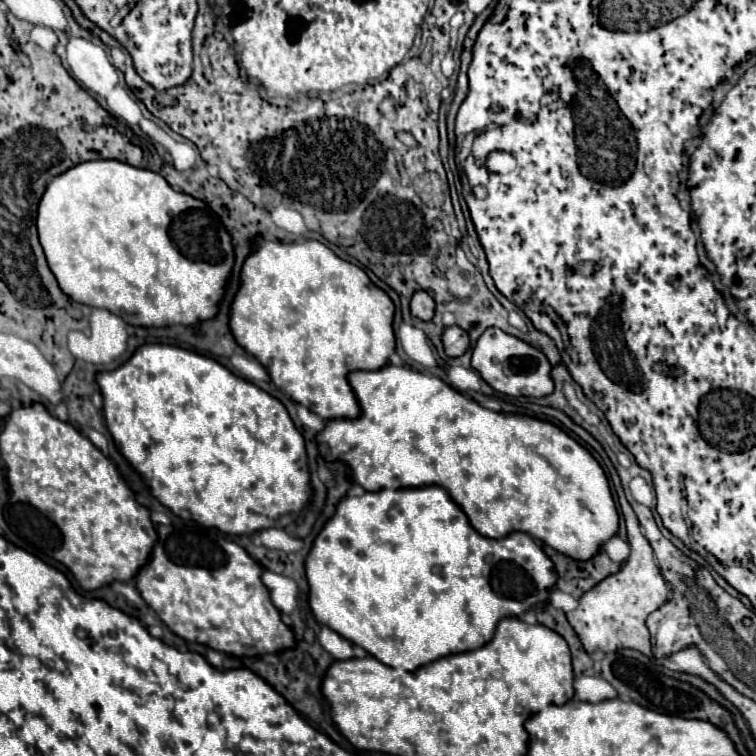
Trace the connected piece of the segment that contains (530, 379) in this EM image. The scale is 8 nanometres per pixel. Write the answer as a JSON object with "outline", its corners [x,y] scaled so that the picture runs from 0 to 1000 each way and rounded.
{"outline":[[[657,433],[642,435],[642,440],[634,446],[626,472],[623,472],[623,485],[634,491],[639,504],[649,509],[655,517],[676,522],[676,525],[721,525],[731,517],[731,504],[726,499],[729,483],[724,472],[710,462],[697,454],[692,454],[684,446],[676,446],[665,440]]]}

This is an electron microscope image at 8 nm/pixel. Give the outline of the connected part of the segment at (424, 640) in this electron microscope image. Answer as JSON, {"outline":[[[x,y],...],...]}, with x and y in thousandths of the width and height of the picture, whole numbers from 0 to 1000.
{"outline":[[[578,642],[554,644],[554,647],[533,647],[533,649],[517,649],[509,644],[509,647],[501,647],[493,652],[480,652],[478,657],[454,657],[443,673],[443,681],[430,692],[427,702],[417,710],[414,724],[403,739],[403,758],[406,758],[406,769],[409,769],[409,803],[422,824],[433,827],[435,832],[448,837],[459,848],[480,856],[488,866],[493,866],[504,877],[509,877],[520,885],[536,885],[536,888],[549,888],[575,872],[583,872],[583,869],[591,869],[599,864],[612,864],[612,861],[639,856],[644,848],[649,848],[660,819],[684,816],[692,808],[700,808],[700,806],[710,803],[713,798],[724,795],[724,790],[734,774],[731,745],[697,705],[681,702],[663,713],[644,713],[644,710],[634,708],[618,689],[618,681],[594,657],[594,652]]]}

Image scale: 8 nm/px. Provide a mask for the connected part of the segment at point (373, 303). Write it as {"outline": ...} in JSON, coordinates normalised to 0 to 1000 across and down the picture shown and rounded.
{"outline":[[[343,316],[337,319],[337,324],[332,324],[332,340],[327,340],[327,345],[319,353],[319,377],[308,393],[306,409],[303,409],[303,435],[311,446],[311,451],[327,464],[332,467],[356,493],[358,504],[364,507],[366,515],[372,515],[374,520],[380,520],[388,530],[398,533],[401,538],[411,541],[414,546],[419,546],[427,554],[467,554],[475,549],[475,533],[459,507],[459,493],[462,491],[472,491],[472,488],[485,488],[485,491],[496,491],[501,485],[507,485],[515,475],[515,470],[522,464],[522,443],[520,443],[520,401],[517,396],[499,380],[493,377],[493,372],[485,366],[485,361],[462,348],[448,343],[433,324],[414,319],[414,316],[403,316],[396,321],[361,321],[361,319],[351,319]]]}

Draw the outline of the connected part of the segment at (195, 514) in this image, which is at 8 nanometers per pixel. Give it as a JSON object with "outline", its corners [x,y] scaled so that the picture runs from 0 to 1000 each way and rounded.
{"outline":[[[194,454],[187,456],[160,485],[149,491],[128,493],[128,509],[136,522],[136,552],[139,562],[149,578],[149,586],[155,597],[171,610],[171,615],[184,626],[189,639],[197,644],[200,655],[210,660],[221,673],[226,673],[231,681],[242,687],[253,687],[266,692],[269,697],[284,697],[303,708],[332,708],[345,700],[356,697],[380,697],[382,692],[390,692],[393,681],[401,676],[409,660],[409,618],[406,618],[406,599],[398,573],[390,567],[380,541],[372,530],[353,522],[348,515],[337,512],[335,507],[313,499],[300,485],[287,480],[279,472],[269,472],[258,464],[247,464],[231,456],[213,456],[213,454]]]}

